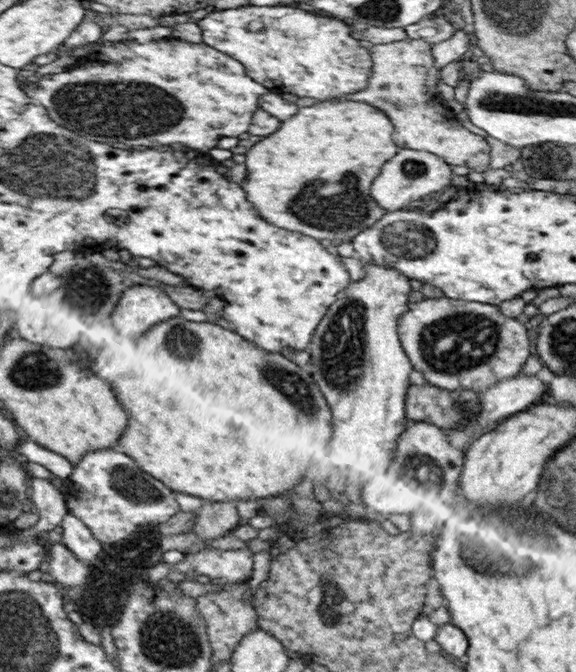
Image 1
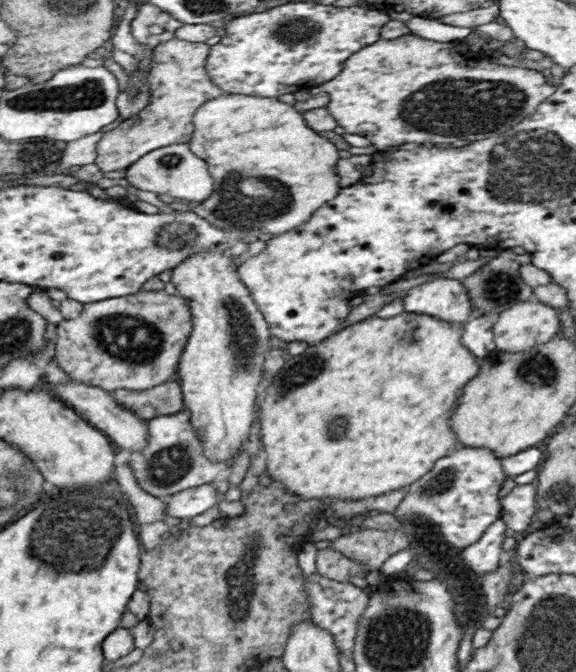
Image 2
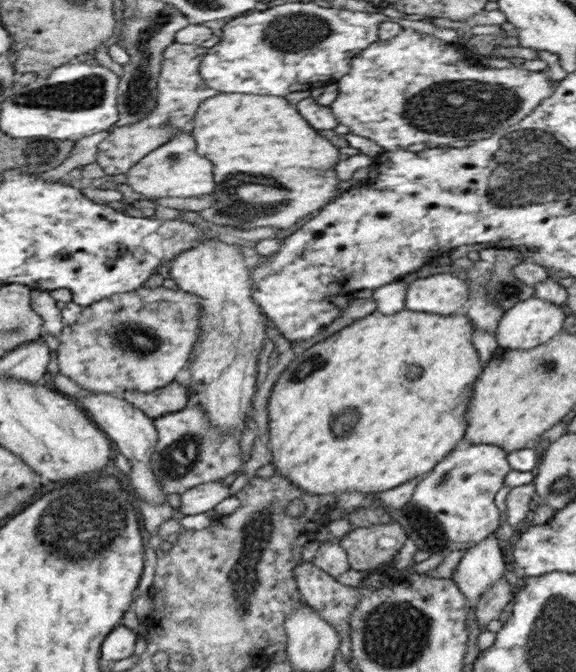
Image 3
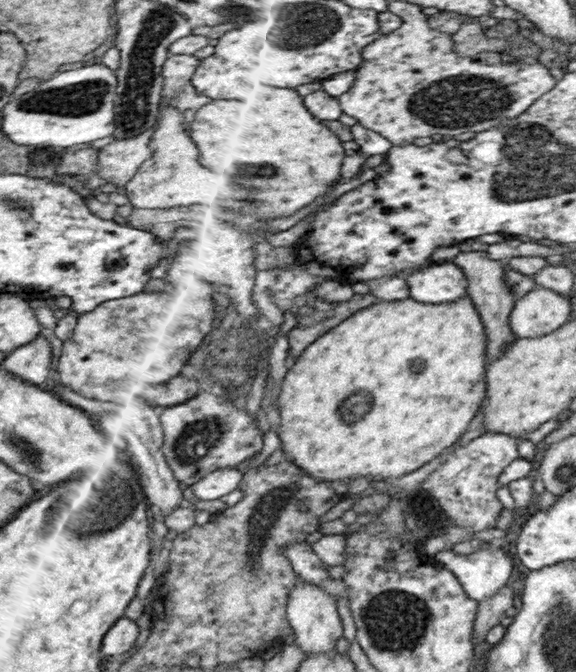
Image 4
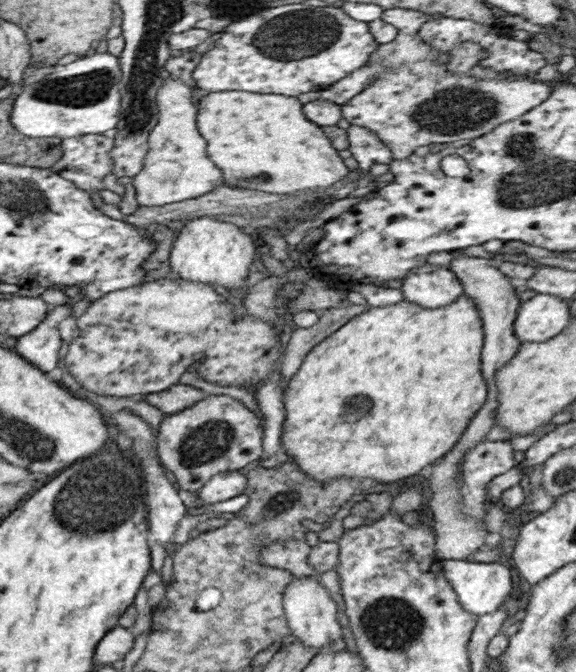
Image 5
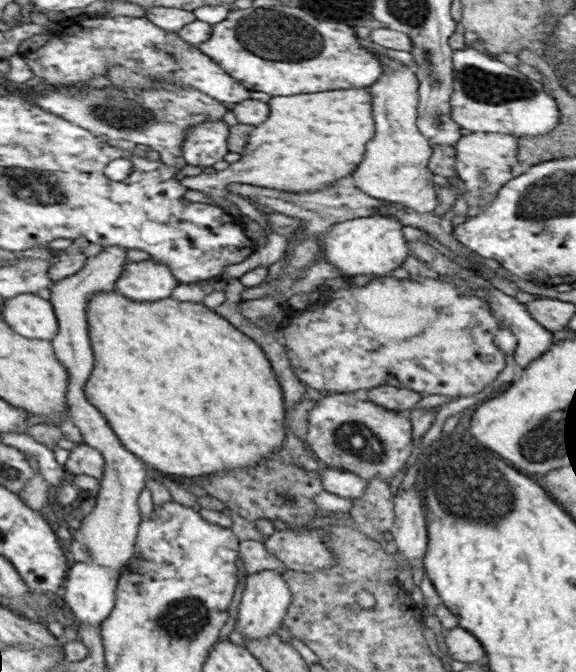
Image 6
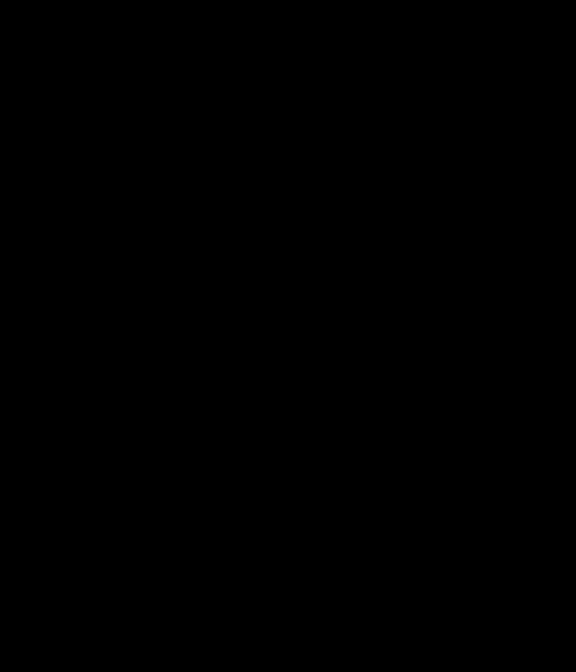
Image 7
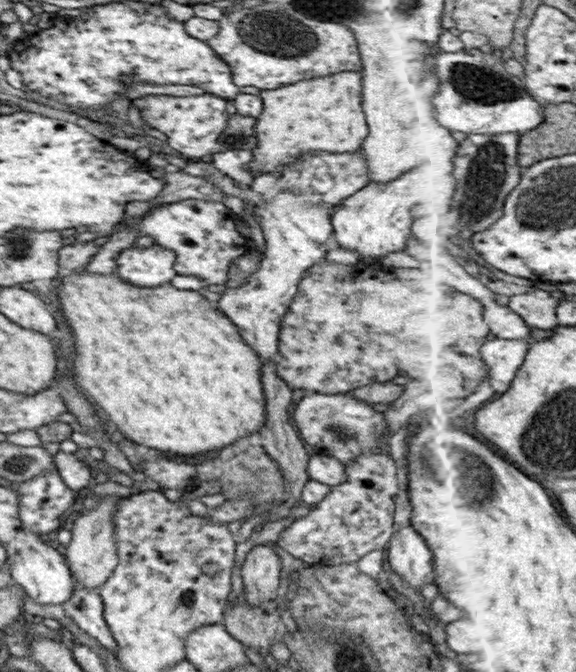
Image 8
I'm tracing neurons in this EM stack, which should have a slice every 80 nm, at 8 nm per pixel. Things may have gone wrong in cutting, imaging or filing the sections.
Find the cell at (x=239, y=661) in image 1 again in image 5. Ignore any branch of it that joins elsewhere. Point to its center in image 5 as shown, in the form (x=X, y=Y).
(x=312, y=616)

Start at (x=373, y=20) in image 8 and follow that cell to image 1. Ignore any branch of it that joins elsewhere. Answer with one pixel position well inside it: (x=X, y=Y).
(x=410, y=174)

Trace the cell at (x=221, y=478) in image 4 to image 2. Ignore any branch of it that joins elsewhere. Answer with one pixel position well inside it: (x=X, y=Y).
(x=186, y=505)

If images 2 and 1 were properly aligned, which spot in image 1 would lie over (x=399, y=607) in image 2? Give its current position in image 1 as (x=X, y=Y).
(x=169, y=604)

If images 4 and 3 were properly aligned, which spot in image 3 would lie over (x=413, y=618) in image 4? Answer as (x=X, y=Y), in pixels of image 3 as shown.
(x=410, y=626)

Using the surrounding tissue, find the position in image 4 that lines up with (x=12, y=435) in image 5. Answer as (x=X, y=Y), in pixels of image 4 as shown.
(x=9, y=443)

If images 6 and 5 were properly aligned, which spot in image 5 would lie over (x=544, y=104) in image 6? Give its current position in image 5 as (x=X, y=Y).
(x=31, y=104)

